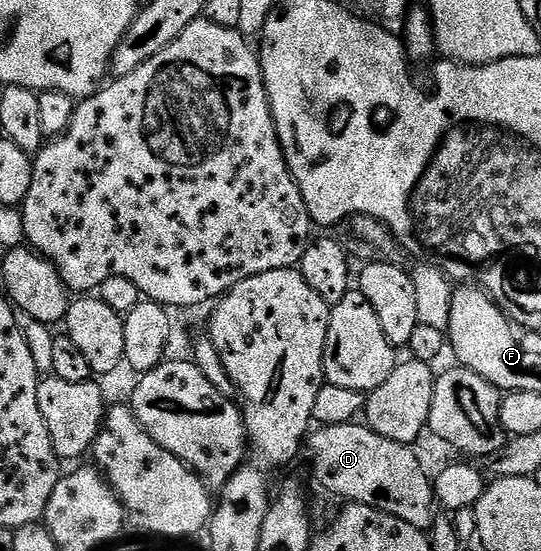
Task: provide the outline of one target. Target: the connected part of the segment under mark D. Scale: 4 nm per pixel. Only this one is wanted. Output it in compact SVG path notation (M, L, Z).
M350 423L347 425L323 425L314 428L307 437L307 453L309 461L317 472L317 481L329 493L338 493L346 497L346 502L355 505L375 507L387 515L395 515L395 519L403 519L411 523L411 527L428 530L433 521L435 498L433 482L430 474L425 474L421 461L412 452L410 446L395 443L391 439L383 439L375 430L364 423Z

